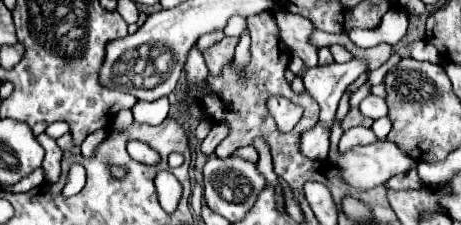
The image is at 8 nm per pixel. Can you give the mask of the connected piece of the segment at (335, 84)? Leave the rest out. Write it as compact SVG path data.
M296 56L290 60L288 66L296 76L300 74L304 80L306 90L318 100L320 104L320 122L324 126L332 126L338 102L350 82L354 82L362 72L366 72L366 64L362 60L352 58L346 64L330 64L330 66L314 66L306 68L302 60Z

